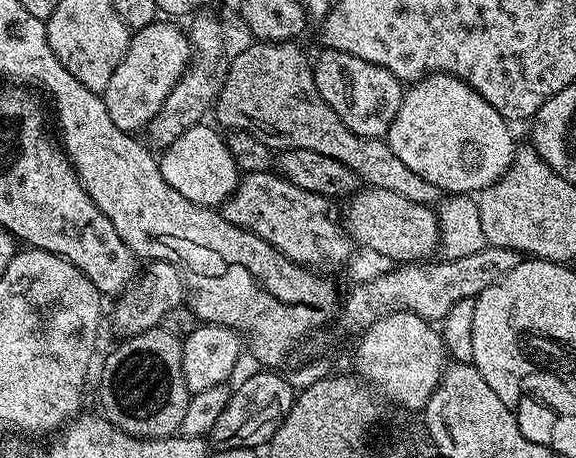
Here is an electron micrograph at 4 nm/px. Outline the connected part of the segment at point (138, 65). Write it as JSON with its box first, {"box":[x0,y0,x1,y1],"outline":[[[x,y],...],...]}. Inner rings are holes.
{"box":[101,22,193,133],"outline":[[[156,22],[132,35],[125,58],[117,62],[117,70],[113,70],[113,78],[109,78],[109,86],[105,86],[101,94],[109,118],[113,118],[113,126],[122,132],[142,133],[190,65],[193,53],[186,31],[175,25],[178,23],[163,23],[167,24]]]}

